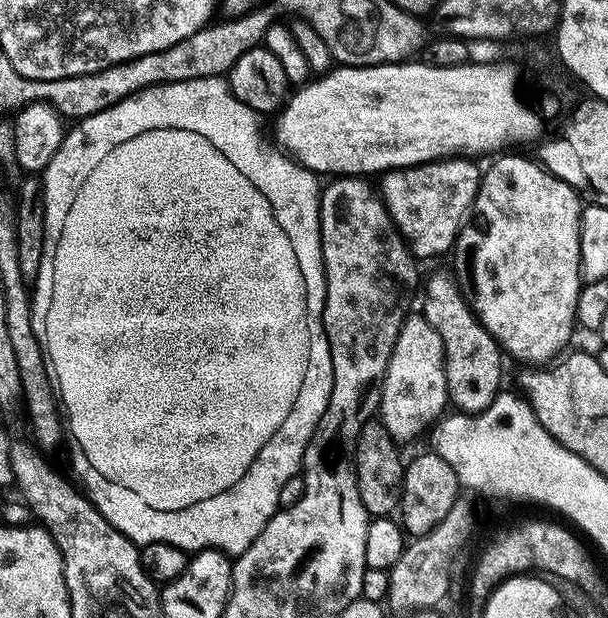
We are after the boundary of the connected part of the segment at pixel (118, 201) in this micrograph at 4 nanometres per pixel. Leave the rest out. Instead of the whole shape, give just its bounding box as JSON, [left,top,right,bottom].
[32,77,333,557]

